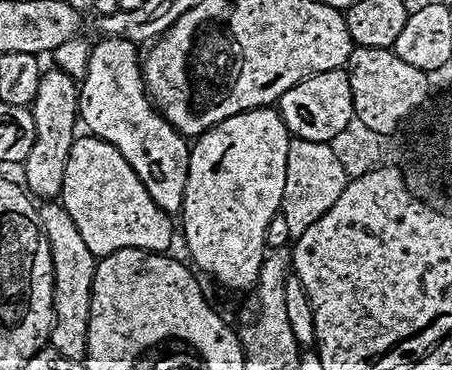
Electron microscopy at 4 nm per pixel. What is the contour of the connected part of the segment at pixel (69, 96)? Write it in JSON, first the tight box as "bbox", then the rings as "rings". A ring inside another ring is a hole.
{"bbox":[22,71,80,197],"rings":[[[45,71],[41,75],[38,94],[30,105],[36,137],[34,146],[30,146],[30,154],[22,165],[25,180],[23,183],[33,197],[59,197],[62,190],[62,176],[66,174],[66,158],[70,158],[72,141],[78,135],[76,126],[78,127],[79,106],[80,90],[77,81],[72,81],[64,72]]]}

